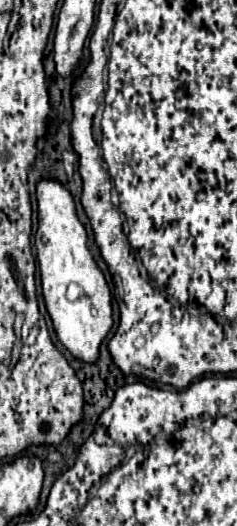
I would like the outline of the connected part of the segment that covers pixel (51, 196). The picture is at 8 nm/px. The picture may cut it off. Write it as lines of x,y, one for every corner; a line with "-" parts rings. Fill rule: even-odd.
43,178
37,184
39,226
35,248
43,282
43,298
59,342
85,362
95,362
99,346
113,326
111,292
103,272
87,248
87,232
77,218
71,192
55,178

